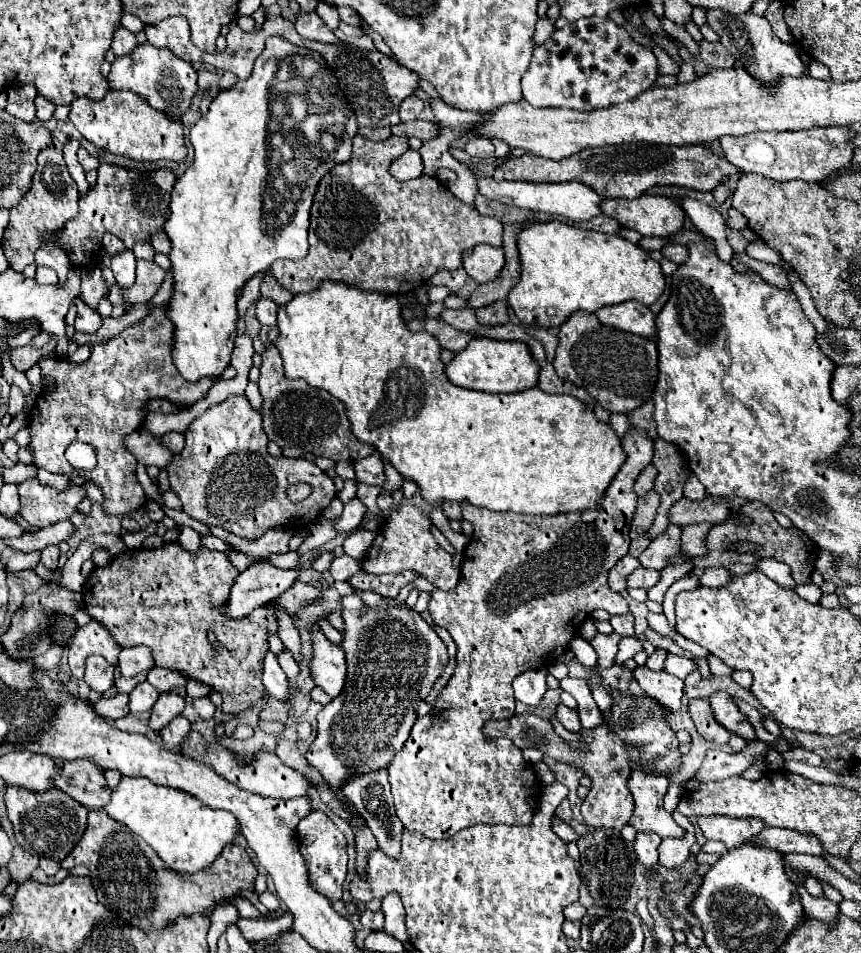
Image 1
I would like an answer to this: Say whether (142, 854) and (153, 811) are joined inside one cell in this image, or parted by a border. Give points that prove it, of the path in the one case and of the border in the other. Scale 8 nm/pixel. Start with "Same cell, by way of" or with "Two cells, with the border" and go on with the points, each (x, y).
Two cells, with the border (122, 823), (133, 833), (141, 836), (146, 841), (146, 844), (149, 844), (150, 848), (153, 848), (156, 854), (166, 863), (166, 866), (168, 866)

